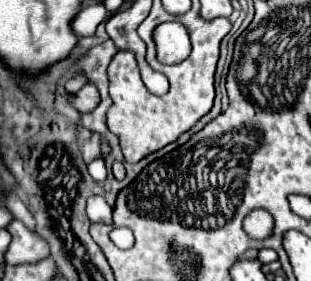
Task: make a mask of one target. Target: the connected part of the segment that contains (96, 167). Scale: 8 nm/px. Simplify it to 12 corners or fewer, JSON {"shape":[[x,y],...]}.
{"shape":[[102,156],[88,164],[88,172],[96,181],[106,178]]}

